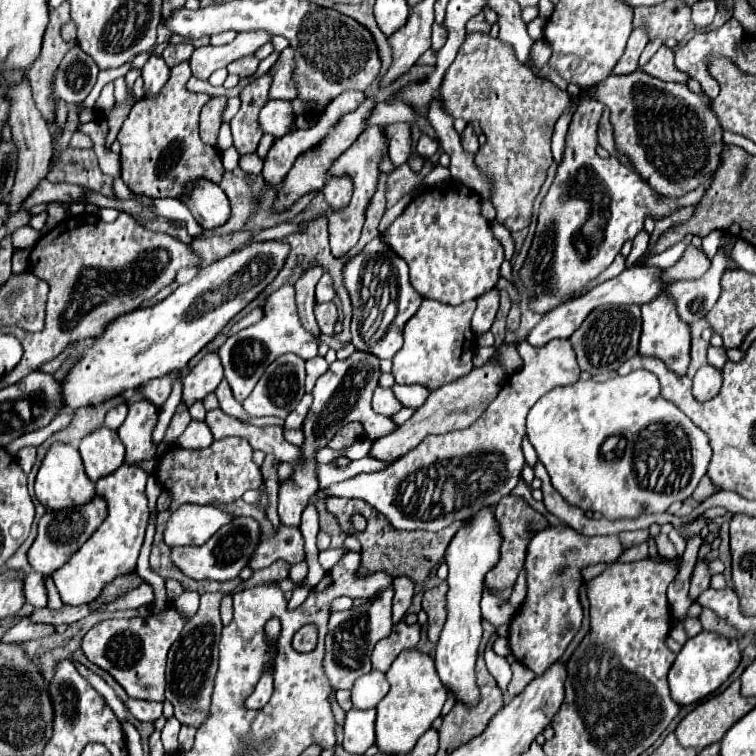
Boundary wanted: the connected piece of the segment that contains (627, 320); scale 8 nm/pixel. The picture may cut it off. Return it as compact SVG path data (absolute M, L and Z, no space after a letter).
M602 306L594 308L590 316L582 322L582 326L570 336L572 348L578 358L580 370L588 374L602 374L602 372L614 372L620 368L622 362L632 358L638 352L638 340L640 340L640 306Z

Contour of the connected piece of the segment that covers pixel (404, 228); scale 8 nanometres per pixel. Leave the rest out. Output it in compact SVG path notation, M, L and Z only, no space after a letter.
M456 180L426 188L384 232L386 244L410 266L410 282L420 296L456 306L496 286L504 250L480 214L478 200L474 190Z

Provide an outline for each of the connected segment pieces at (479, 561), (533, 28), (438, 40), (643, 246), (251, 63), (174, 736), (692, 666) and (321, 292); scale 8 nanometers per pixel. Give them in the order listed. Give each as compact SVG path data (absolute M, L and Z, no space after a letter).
M494 506L480 508L474 516L462 522L462 528L454 534L446 548L446 564L448 564L448 592L446 592L446 624L438 640L436 650L436 670L440 680L450 686L456 700L462 700L470 706L478 702L478 686L474 676L474 664L478 656L478 646L482 638L482 614L480 614L480 598L484 590L486 574L500 560L500 544L502 534L498 520L494 516Z
M534 18L532 22L528 22L528 34L530 34L532 40L540 40L540 38L542 38L544 24L546 24L544 18Z
M436 22L432 25L432 48L440 50L442 44L446 43L448 38L448 30L444 26L440 26Z
M640 230L640 232L636 234L636 238L634 238L632 252L630 252L628 258L626 258L626 266L632 266L632 264L638 260L638 256L642 256L642 254L648 250L648 242L650 242L650 234L648 234L646 230Z
M244 56L244 58L238 58L238 60L230 62L230 64L228 64L228 72L230 72L230 74L238 74L240 78L244 78L244 76L254 74L256 66L258 66L258 58L254 58L254 56Z
M174 716L168 718L166 726L162 728L162 744L166 752L172 752L178 748L178 730L180 730L180 722Z
M700 632L698 636L688 638L688 642L682 646L682 650L678 652L668 672L668 684L670 684L672 698L682 706L694 704L706 698L708 694L718 690L728 680L728 676L736 670L740 656L742 656L740 646L738 646L738 640L734 638L724 638L712 632Z
M324 274L320 278L320 282L316 284L316 302L330 302L334 298L334 288L332 288L332 280L328 274Z

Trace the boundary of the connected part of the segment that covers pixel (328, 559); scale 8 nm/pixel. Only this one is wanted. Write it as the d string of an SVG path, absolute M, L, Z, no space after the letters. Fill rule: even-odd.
M344 546L334 548L334 550L322 550L322 552L320 552L320 564L322 564L322 568L326 570L326 568L330 568L332 564L336 564L336 562L342 558L344 552L346 552Z

